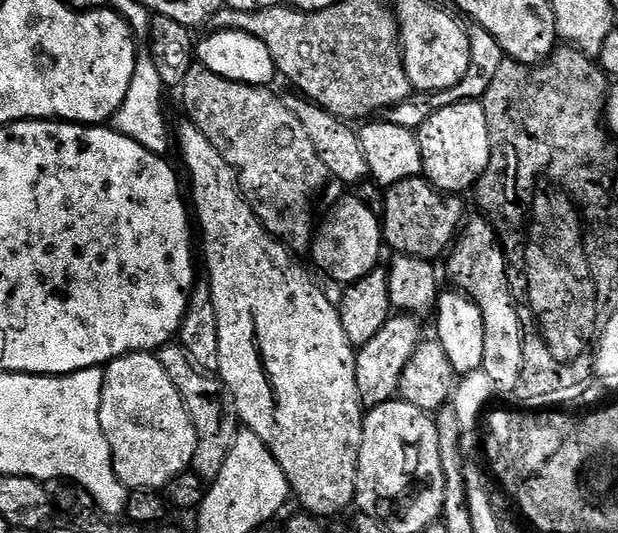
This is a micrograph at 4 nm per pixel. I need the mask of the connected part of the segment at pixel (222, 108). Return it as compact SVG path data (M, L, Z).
M199 64L186 73L183 92L185 115L234 168L240 191L260 223L289 250L307 251L314 241L312 201L330 175L298 116L272 88L226 80Z

